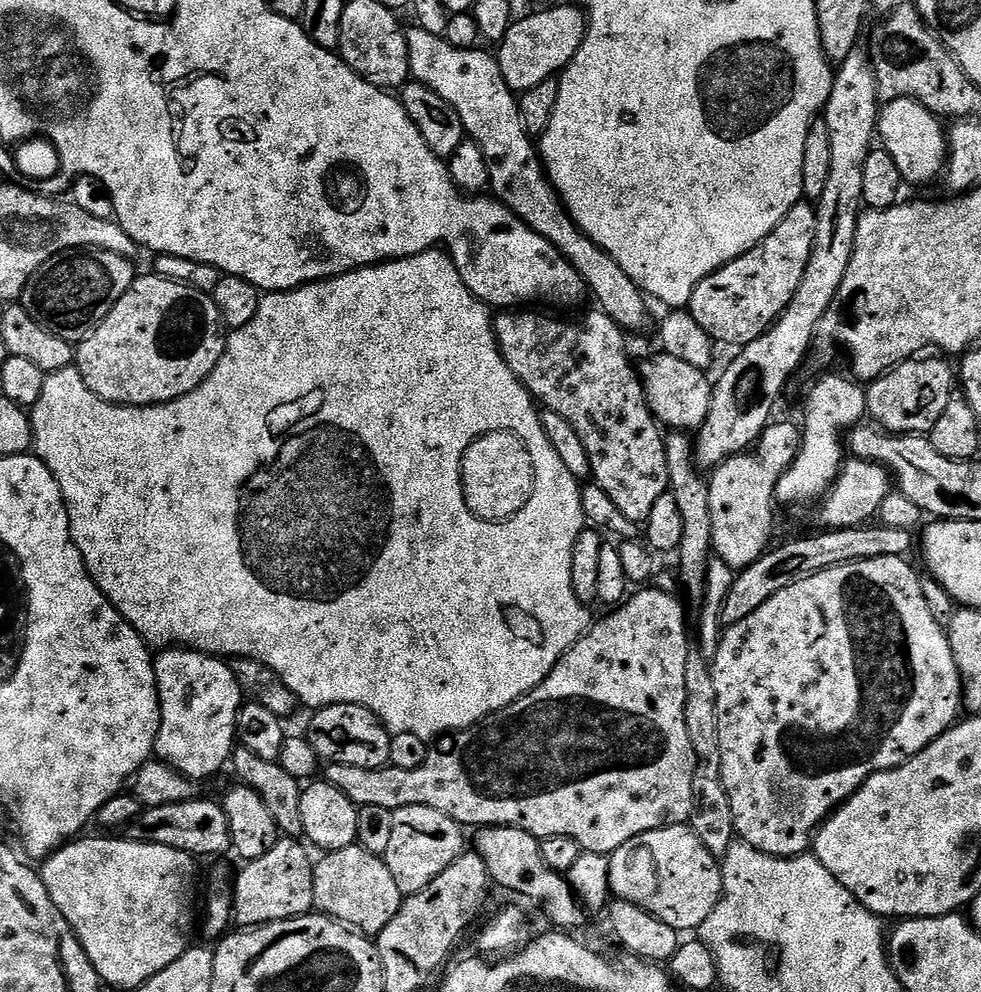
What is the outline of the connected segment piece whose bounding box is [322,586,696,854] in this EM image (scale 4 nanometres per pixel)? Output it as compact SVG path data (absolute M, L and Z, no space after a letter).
M644 586L639 590L633 591L623 604L619 605L604 621L597 623L591 630L585 632L583 638L577 642L569 652L556 663L554 670L548 677L538 686L534 686L534 690L530 690L522 698L518 698L510 706L506 706L502 710L498 710L495 714L488 717L487 720L475 724L473 728L463 728L461 732L449 732L437 739L431 745L426 754L426 762L422 762L422 766L418 766L418 770L398 770L391 766L378 769L364 769L362 766L352 766L344 764L329 763L323 769L322 776L329 784L333 784L338 790L342 790L342 794L346 794L346 798L350 798L350 802L354 802L357 808L365 808L366 806L386 806L386 810L397 812L400 808L406 806L430 806L430 810L438 810L442 814L446 814L451 820L456 821L461 826L469 826L468 824L476 824L480 828L488 827L517 827L518 830L528 831L530 835L535 836L539 841L546 838L554 838L561 836L562 838L574 838L574 842L580 844L581 849L585 852L602 852L611 854L618 850L618 846L626 846L626 842L630 842L636 836L646 834L650 830L658 830L659 828L667 828L669 824L687 825L692 818L692 803L694 802L694 770L696 769L696 755L694 754L694 746L690 742L690 730L686 730L686 658L690 641L688 641L688 624L684 621L684 608L671 596L668 592L663 592L660 588L652 588L653 586Z

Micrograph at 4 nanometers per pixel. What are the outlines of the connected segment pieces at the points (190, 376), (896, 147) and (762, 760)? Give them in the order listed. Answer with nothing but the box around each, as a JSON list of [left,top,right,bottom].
[[75,274,226,404],[878,100,948,185],[710,557,962,856]]

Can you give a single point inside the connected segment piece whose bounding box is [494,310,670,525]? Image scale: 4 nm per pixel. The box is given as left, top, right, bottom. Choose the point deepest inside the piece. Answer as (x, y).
(581, 369)

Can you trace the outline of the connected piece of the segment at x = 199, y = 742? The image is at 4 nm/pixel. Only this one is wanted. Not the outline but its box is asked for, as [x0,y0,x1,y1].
[154,646,242,782]

